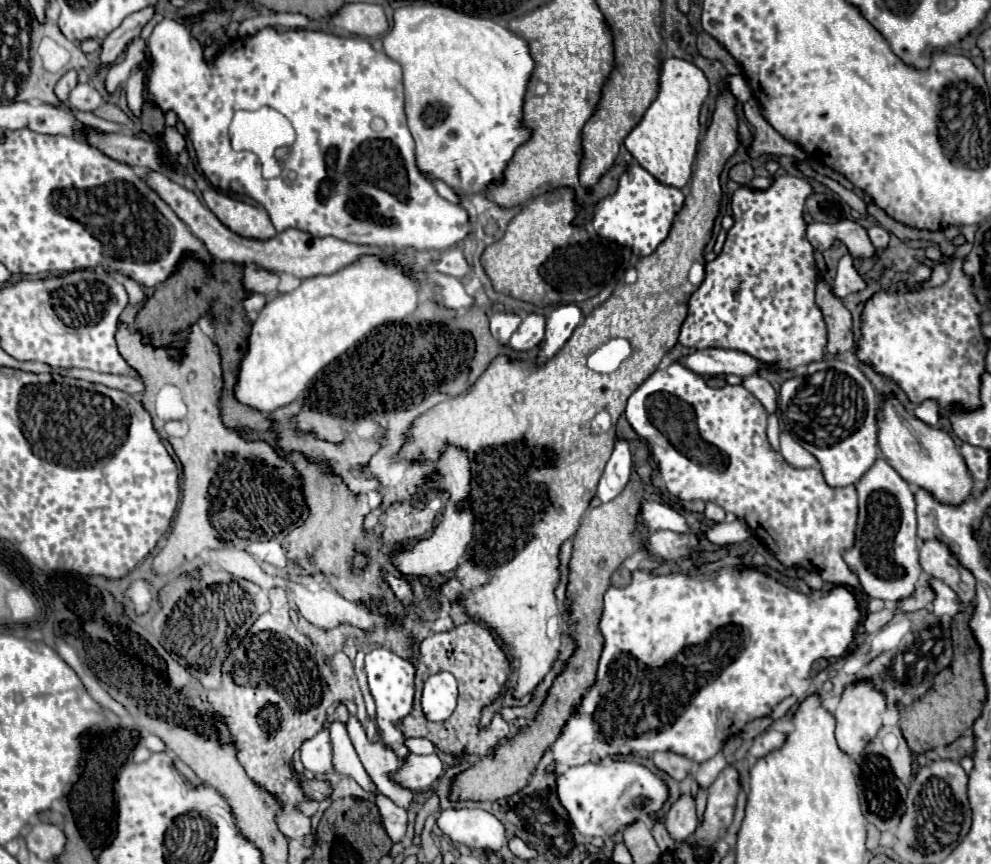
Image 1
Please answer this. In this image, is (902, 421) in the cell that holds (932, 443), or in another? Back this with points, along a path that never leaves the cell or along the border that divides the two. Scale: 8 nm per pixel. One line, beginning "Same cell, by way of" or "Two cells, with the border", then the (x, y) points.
Same cell, by way of (919, 429)

